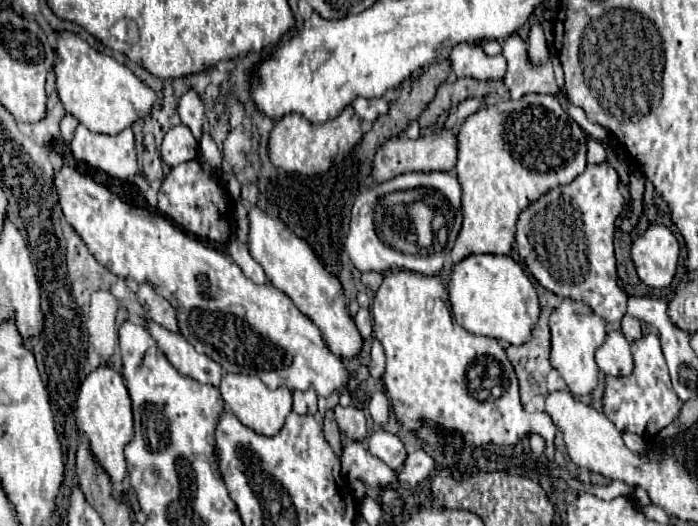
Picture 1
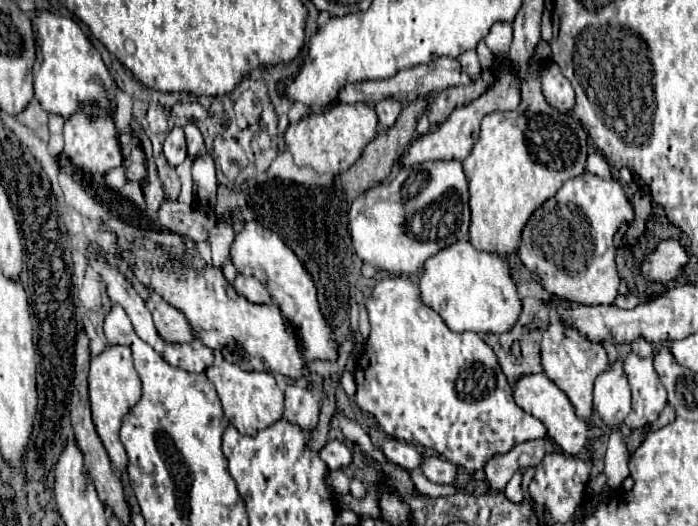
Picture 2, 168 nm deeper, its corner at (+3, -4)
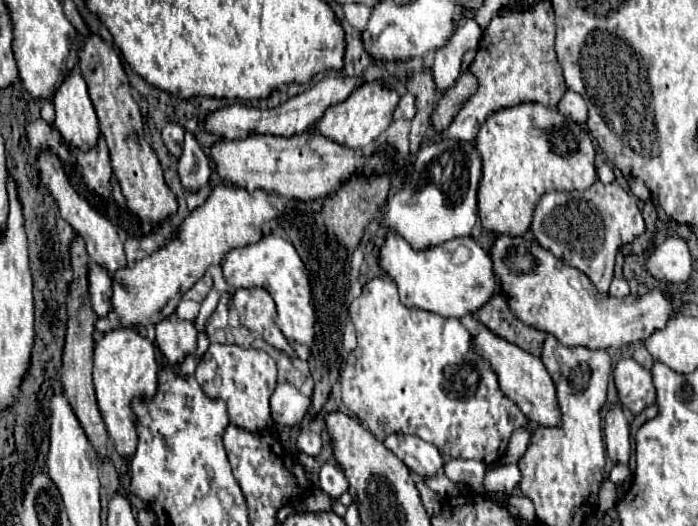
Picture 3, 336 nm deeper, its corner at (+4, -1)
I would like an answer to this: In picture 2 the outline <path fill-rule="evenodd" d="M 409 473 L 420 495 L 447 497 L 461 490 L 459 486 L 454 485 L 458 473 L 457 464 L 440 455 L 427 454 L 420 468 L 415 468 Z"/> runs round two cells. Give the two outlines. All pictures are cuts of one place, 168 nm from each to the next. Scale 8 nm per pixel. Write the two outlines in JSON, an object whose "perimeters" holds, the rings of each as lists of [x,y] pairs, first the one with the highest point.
{"perimeters":[[[[429,453],[424,457],[423,464],[420,466],[425,477],[430,482],[437,484],[452,484],[458,473],[457,464],[449,462],[449,460],[433,453]]],[[[415,468],[409,472],[411,479],[415,484],[416,488],[419,489],[420,495],[430,497],[447,497],[454,495],[458,490],[461,490],[459,486],[452,484],[437,484],[430,482],[427,477],[423,474],[422,469]]]]}

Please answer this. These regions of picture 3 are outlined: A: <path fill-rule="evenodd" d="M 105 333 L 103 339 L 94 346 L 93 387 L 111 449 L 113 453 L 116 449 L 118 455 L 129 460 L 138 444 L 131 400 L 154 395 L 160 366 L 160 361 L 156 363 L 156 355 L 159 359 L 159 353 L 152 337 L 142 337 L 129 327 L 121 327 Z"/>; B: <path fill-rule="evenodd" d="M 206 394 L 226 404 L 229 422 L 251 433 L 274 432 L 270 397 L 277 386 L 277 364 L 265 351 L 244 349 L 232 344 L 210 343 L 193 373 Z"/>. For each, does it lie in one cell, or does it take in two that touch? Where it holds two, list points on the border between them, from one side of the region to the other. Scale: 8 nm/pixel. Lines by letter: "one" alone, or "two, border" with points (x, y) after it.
A: one
B: one

